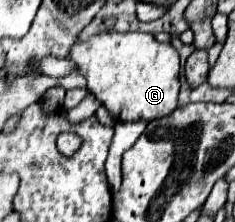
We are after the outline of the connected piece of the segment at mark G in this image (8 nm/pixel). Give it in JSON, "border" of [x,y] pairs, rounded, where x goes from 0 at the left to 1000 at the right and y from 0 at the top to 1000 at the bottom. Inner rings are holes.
{"border":[[[413,149],[370,185],[319,185],[285,248],[336,338],[370,356],[370,401],[481,509],[498,545],[677,536],[753,482],[762,428],[762,248],[728,194],[668,194],[634,149]]]}

